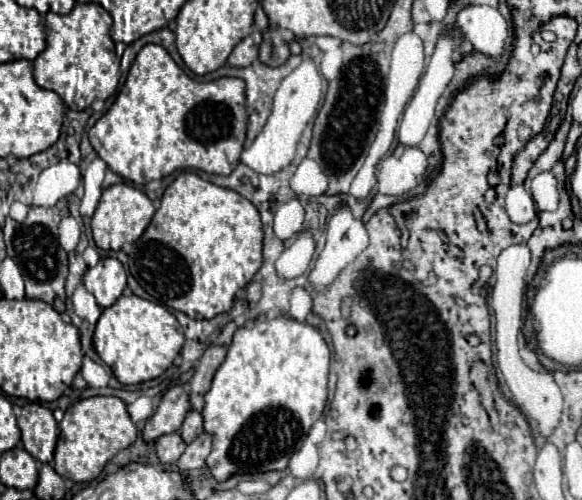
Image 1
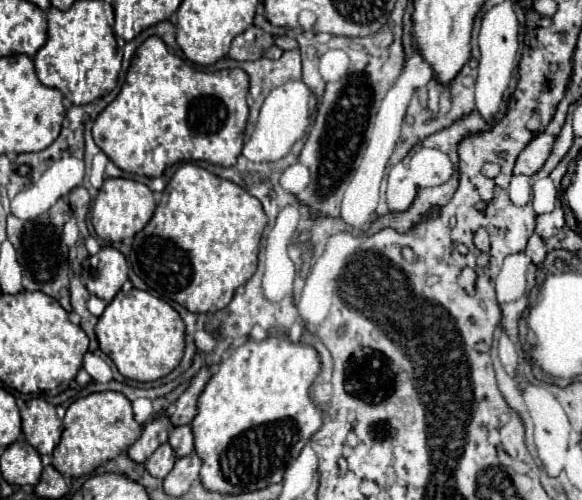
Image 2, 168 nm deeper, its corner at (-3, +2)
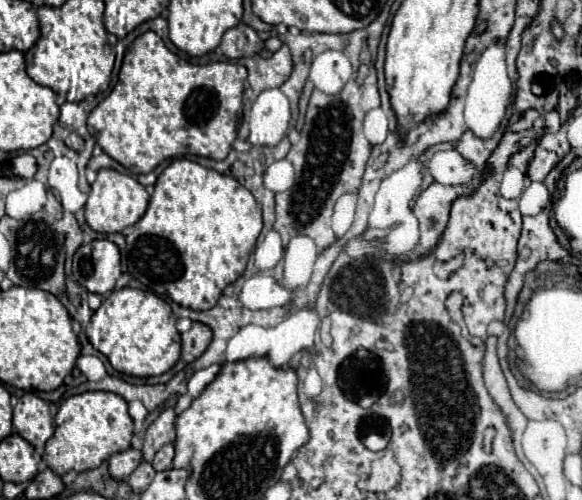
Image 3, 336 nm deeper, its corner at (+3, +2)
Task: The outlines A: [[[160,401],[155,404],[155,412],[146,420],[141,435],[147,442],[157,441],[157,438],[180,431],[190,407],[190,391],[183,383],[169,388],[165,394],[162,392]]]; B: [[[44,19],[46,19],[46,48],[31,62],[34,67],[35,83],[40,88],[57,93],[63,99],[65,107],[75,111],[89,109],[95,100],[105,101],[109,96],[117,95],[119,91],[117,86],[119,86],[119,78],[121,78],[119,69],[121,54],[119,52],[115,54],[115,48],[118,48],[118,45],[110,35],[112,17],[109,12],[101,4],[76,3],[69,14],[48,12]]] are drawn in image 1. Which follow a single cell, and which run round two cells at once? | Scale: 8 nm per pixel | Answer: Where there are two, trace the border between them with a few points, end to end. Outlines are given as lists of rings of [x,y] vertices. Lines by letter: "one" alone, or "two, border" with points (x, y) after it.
A: one
B: one

